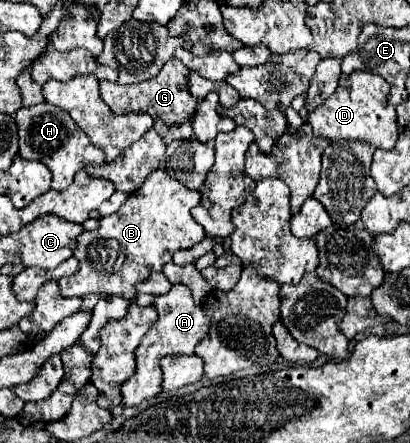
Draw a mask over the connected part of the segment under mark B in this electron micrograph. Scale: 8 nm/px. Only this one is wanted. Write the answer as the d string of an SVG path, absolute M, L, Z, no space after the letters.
M157 169L153 171L141 189L119 207L117 213L103 217L99 223L99 229L95 231L83 231L81 237L77 237L77 249L73 251L73 257L79 261L79 271L67 279L67 283L59 281L61 293L65 297L85 297L87 293L99 293L99 295L119 295L125 299L135 299L137 291L135 285L145 281L149 273L161 271L167 261L171 261L173 253L177 249L189 249L189 245L199 243L205 237L203 227L191 217L191 209L199 203L201 193L185 189L185 185L177 185L173 177L169 177L167 171Z

